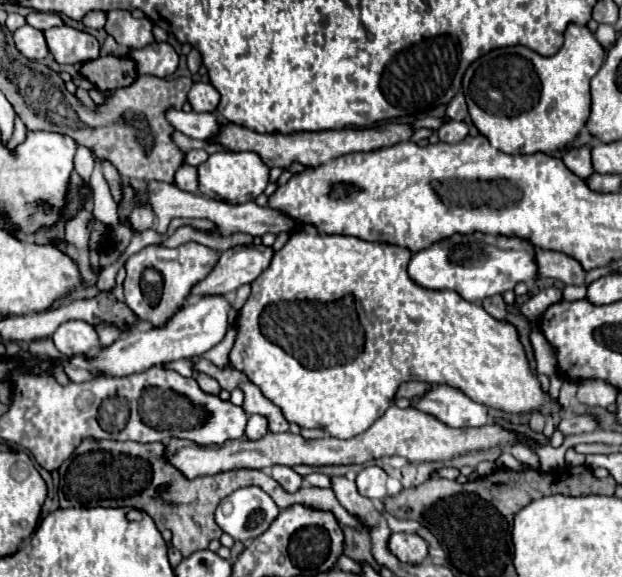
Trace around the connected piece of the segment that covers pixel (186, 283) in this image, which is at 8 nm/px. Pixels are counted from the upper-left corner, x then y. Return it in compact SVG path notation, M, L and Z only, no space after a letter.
M187 242L179 248L147 246L135 256L127 258L127 278L125 278L125 302L127 306L145 322L155 326L165 324L165 320L187 300L193 284L203 280L217 262L217 252L201 246L197 242Z

